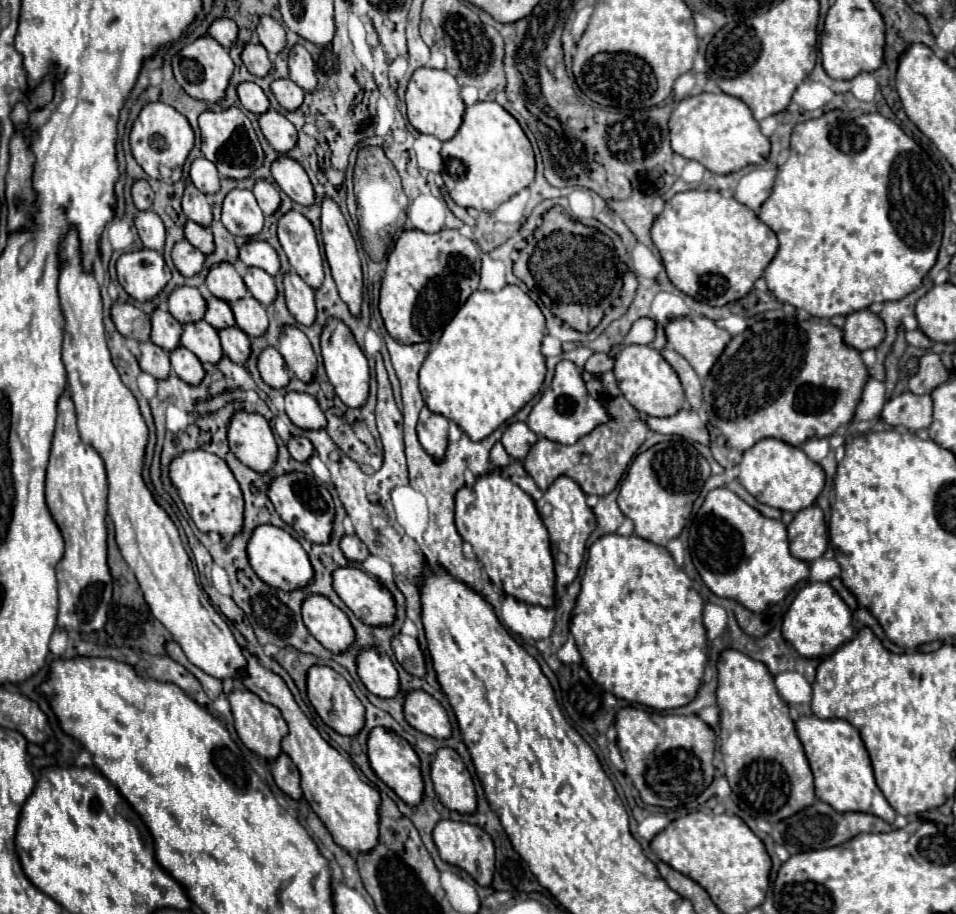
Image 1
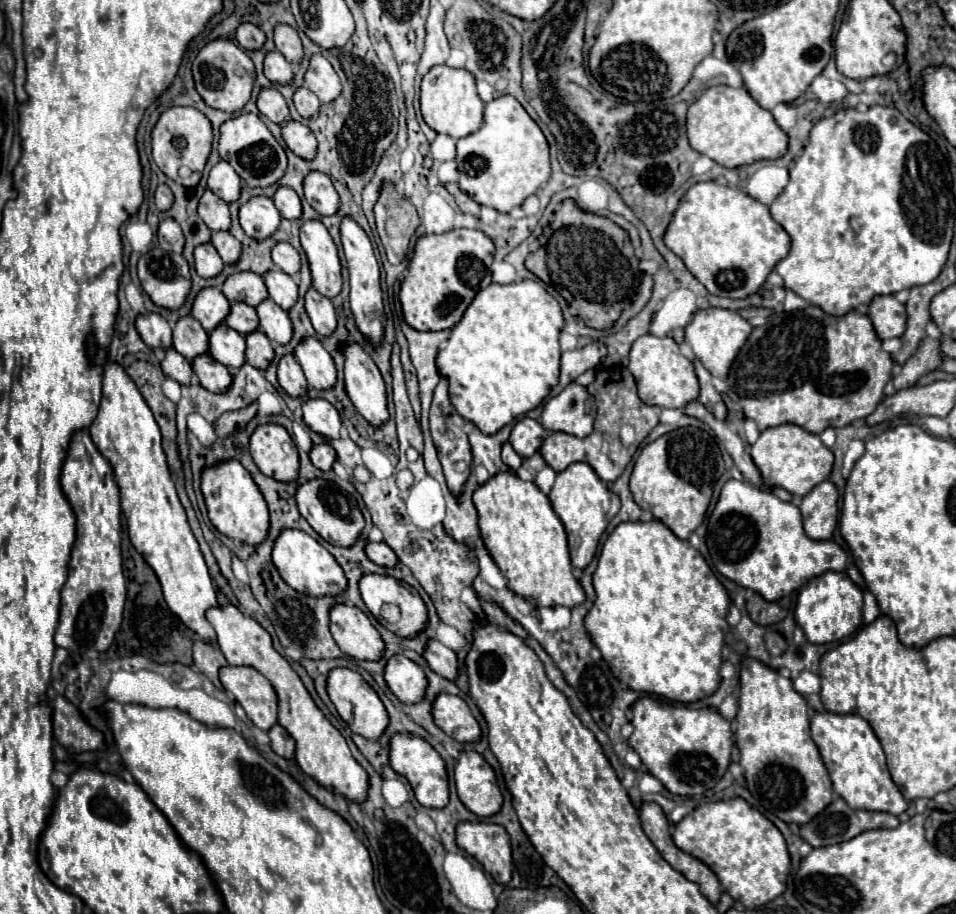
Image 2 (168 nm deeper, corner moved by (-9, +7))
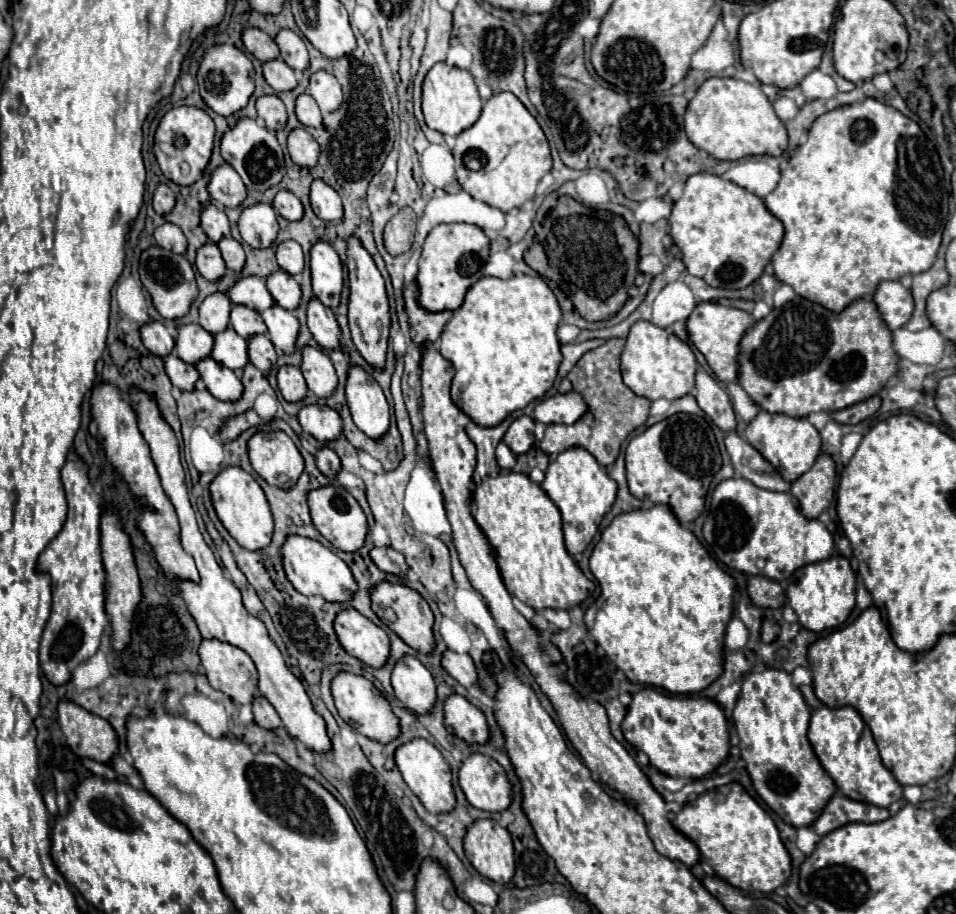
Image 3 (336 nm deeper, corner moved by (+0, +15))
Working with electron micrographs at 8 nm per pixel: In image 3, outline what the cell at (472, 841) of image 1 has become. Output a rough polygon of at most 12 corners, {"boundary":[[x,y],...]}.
{"boundary":[[494,820],[464,836],[470,864],[496,884],[512,882],[512,836]]}

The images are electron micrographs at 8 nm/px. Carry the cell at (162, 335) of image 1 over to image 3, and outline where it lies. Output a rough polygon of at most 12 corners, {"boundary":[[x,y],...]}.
{"boundary":[[200,324],[182,326],[174,352],[186,364],[208,358],[214,336]]}

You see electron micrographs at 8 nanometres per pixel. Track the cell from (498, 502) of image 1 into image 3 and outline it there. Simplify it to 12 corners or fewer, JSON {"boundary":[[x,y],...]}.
{"boundary":[[526,474],[474,492],[508,592],[570,610],[594,592],[558,506]]}

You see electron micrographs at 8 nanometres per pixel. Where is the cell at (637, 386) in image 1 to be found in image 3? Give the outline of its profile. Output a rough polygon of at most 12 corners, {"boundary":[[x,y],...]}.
{"boundary":[[646,320],[630,328],[624,384],[648,400],[692,392],[688,342]]}

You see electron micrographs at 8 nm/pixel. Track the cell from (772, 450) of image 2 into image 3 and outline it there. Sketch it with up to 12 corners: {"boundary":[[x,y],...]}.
{"boundary":[[760,410],[744,438],[784,480],[808,472],[820,434]]}

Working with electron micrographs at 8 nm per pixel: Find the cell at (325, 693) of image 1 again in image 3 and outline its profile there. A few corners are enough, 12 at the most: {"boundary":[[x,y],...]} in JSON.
{"boundary":[[340,672],[338,714],[374,742],[400,736],[398,716],[364,676]]}

